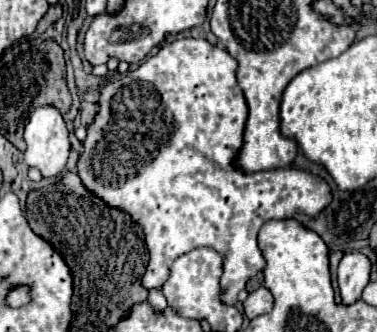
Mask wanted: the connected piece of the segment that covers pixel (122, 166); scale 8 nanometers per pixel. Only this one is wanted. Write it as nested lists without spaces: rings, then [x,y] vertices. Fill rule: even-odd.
[[[176,39],[174,43],[162,45],[160,51],[138,69],[118,81],[106,83],[102,89],[98,115],[92,125],[88,125],[84,153],[78,161],[78,175],[92,193],[98,193],[108,205],[126,209],[126,213],[142,225],[150,253],[142,279],[146,289],[160,289],[176,257],[206,245],[224,255],[222,299],[234,305],[248,279],[266,267],[266,259],[258,247],[262,225],[276,217],[292,219],[296,213],[318,217],[332,201],[330,185],[324,179],[294,165],[256,173],[246,173],[234,165],[244,145],[248,119],[248,105],[236,81],[236,69],[238,61],[226,49],[206,39]],[[148,99],[156,99],[154,113],[136,113],[136,105]]]

